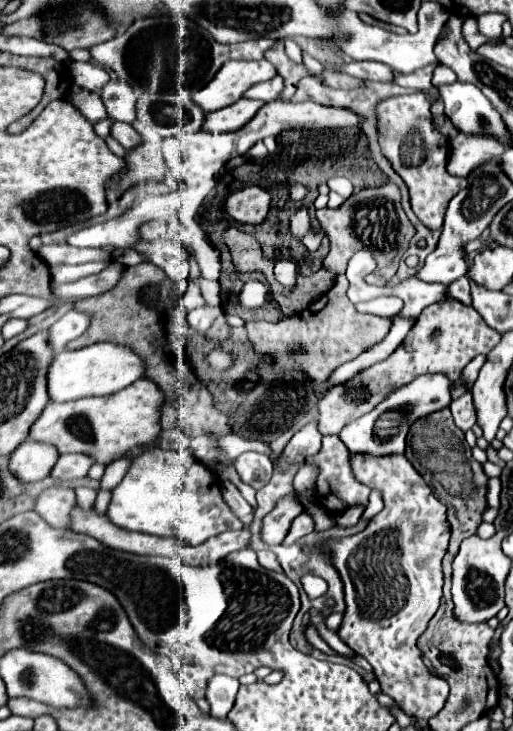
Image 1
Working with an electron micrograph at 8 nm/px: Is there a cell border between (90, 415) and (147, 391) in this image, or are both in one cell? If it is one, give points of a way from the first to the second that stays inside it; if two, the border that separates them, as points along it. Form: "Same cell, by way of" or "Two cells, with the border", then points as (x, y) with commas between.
Same cell, by way of (126, 400)

